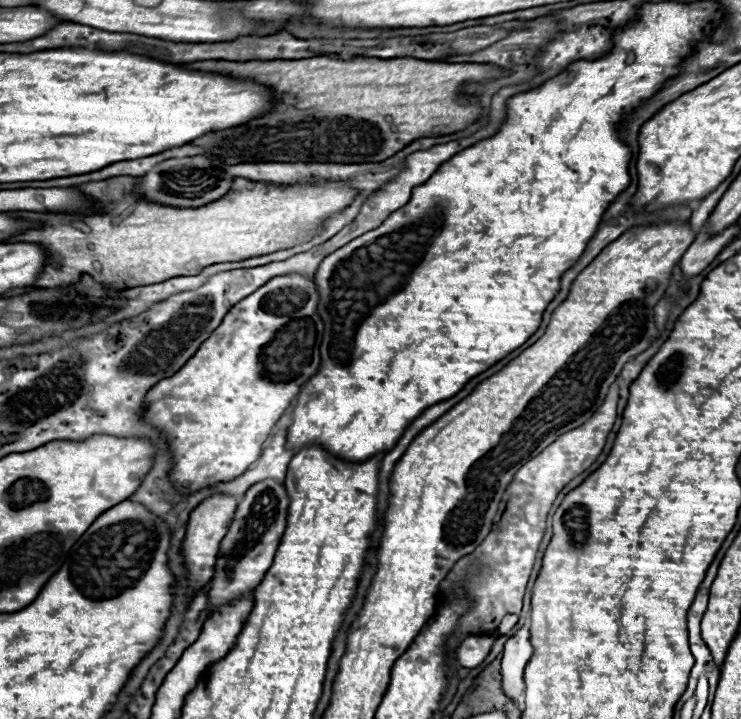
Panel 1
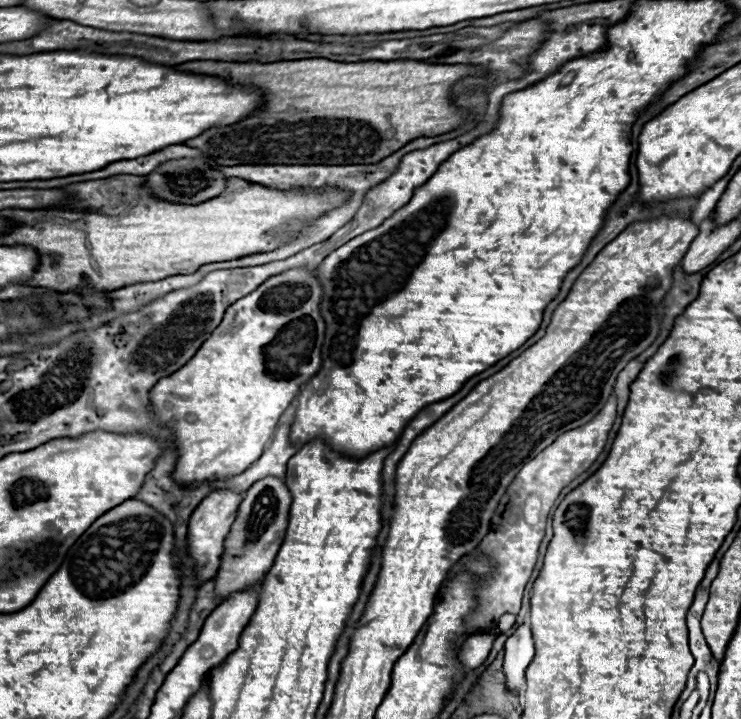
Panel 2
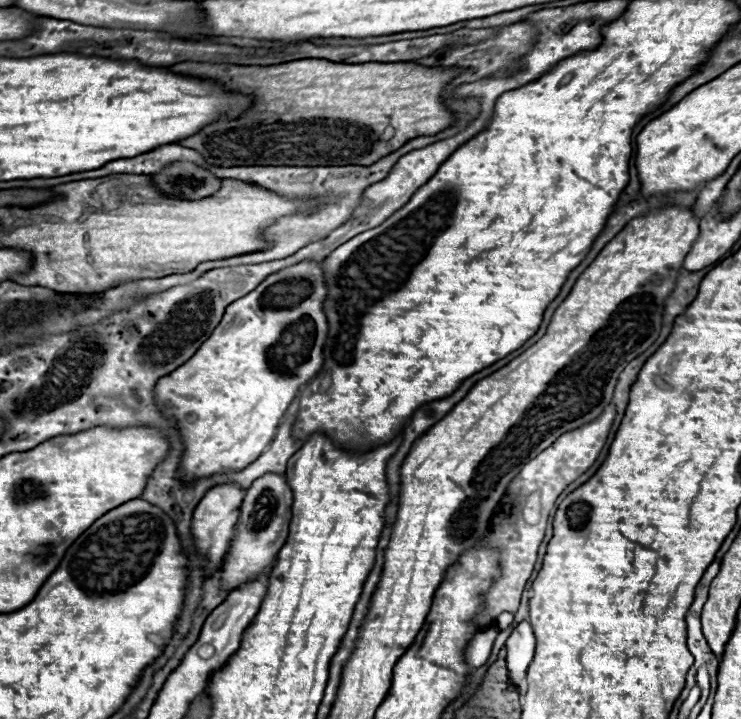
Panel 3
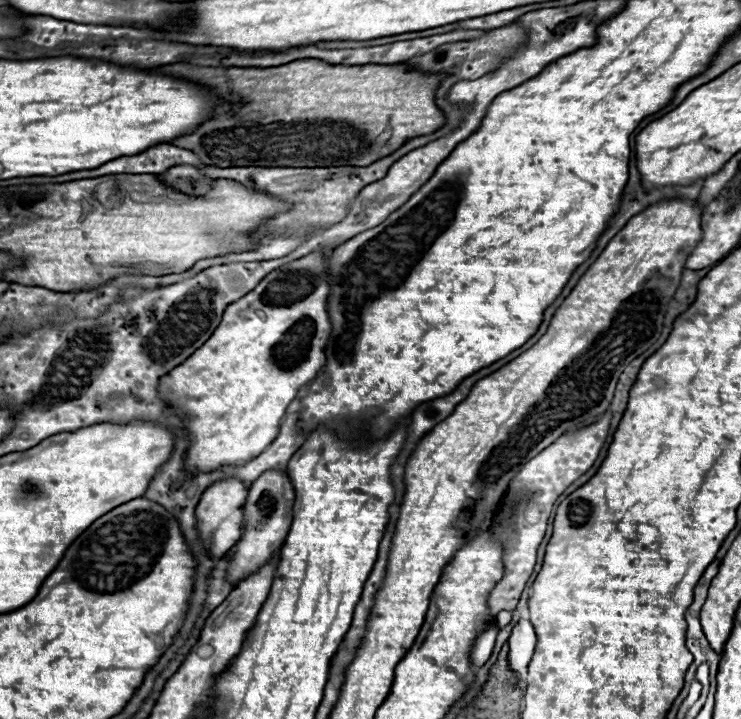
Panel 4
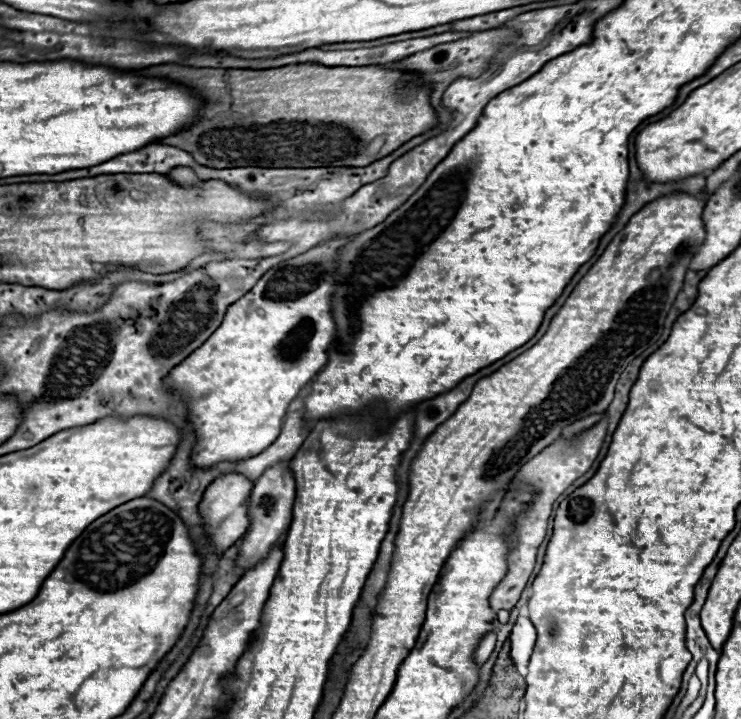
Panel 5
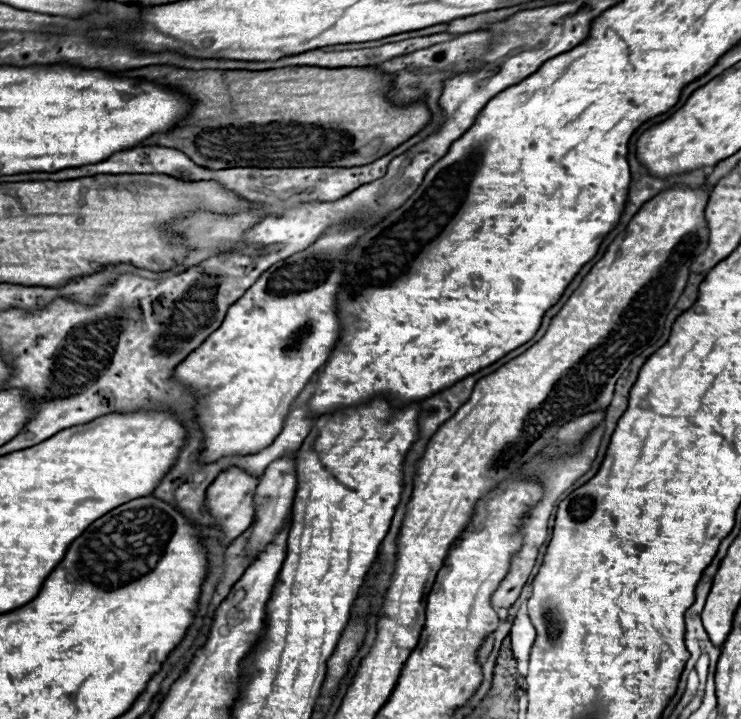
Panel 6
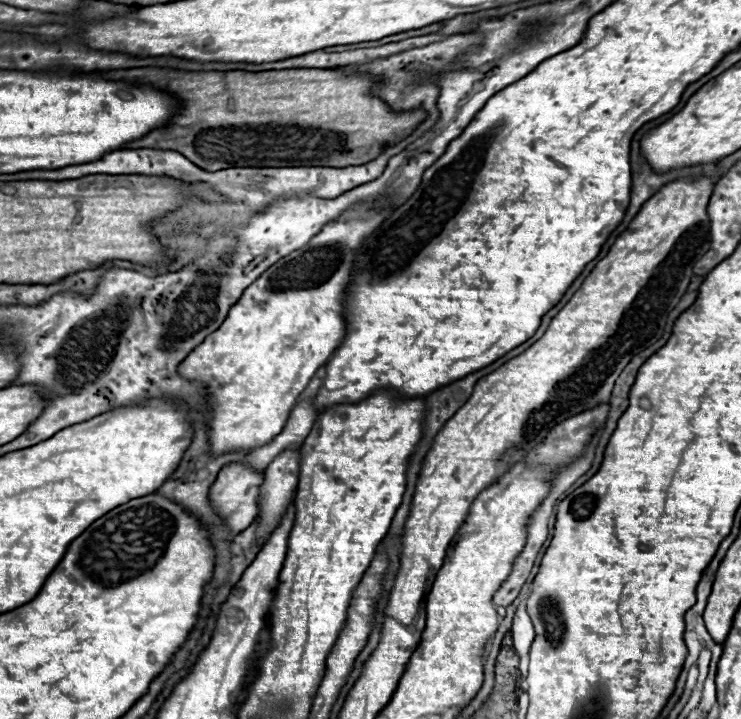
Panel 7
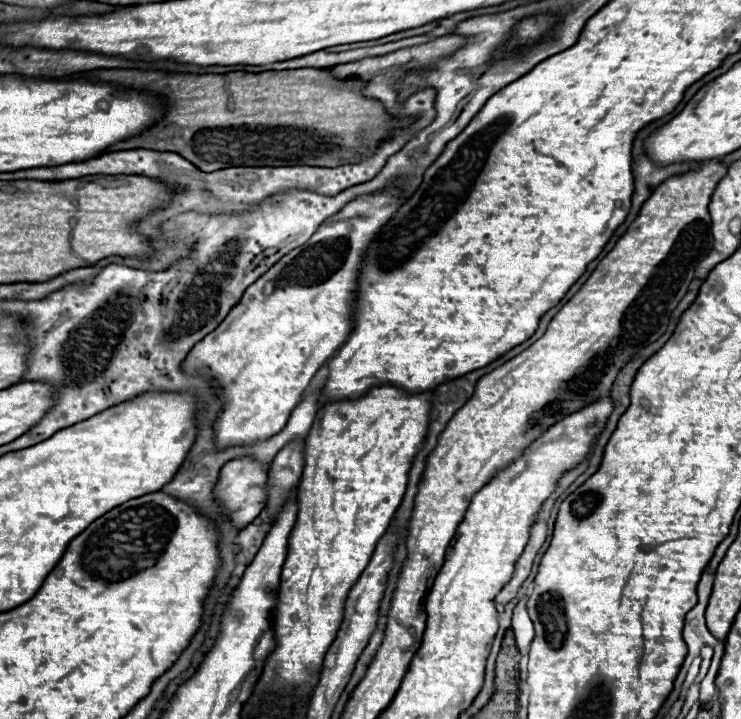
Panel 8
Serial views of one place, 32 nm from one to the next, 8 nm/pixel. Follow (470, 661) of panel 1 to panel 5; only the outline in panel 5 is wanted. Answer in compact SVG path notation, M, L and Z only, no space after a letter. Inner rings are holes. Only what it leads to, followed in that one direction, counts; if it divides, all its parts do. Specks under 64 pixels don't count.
M489 632L480 640L480 644L478 644L478 648L476 648L476 652L474 652L474 658L476 658L476 664L478 666L482 666L486 660L488 660L488 656L490 656L495 648L496 643L496 633Z

